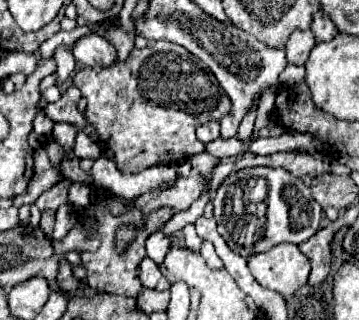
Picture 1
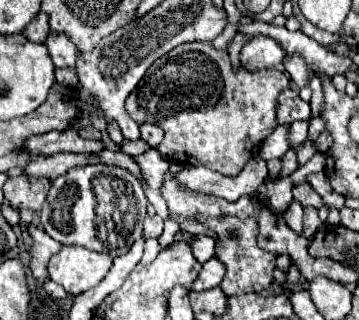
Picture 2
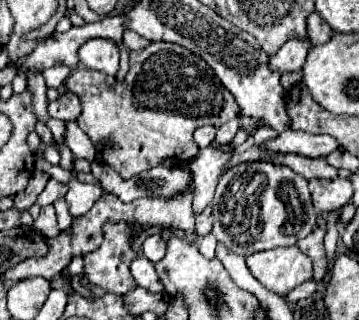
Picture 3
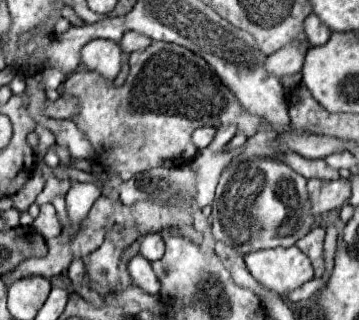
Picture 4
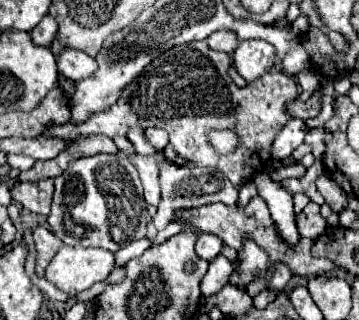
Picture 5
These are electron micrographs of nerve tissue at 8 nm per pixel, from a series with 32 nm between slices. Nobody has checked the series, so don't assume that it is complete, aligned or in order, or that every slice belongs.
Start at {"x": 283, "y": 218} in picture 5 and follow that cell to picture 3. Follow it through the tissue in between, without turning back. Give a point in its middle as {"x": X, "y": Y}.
{"x": 82, "y": 196}

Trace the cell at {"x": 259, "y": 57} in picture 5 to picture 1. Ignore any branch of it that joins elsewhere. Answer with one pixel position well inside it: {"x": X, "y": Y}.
{"x": 92, "y": 50}

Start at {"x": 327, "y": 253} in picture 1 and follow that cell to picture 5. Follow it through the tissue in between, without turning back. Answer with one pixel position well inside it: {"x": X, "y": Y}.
{"x": 46, "y": 244}

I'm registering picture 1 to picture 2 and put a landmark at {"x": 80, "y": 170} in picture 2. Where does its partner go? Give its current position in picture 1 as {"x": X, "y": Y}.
{"x": 278, "y": 170}

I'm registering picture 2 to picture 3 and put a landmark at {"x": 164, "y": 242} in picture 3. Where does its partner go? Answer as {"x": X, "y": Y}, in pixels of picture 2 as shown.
{"x": 194, "y": 242}

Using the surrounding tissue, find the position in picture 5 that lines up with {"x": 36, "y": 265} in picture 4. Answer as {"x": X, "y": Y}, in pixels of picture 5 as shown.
{"x": 322, "y": 265}

